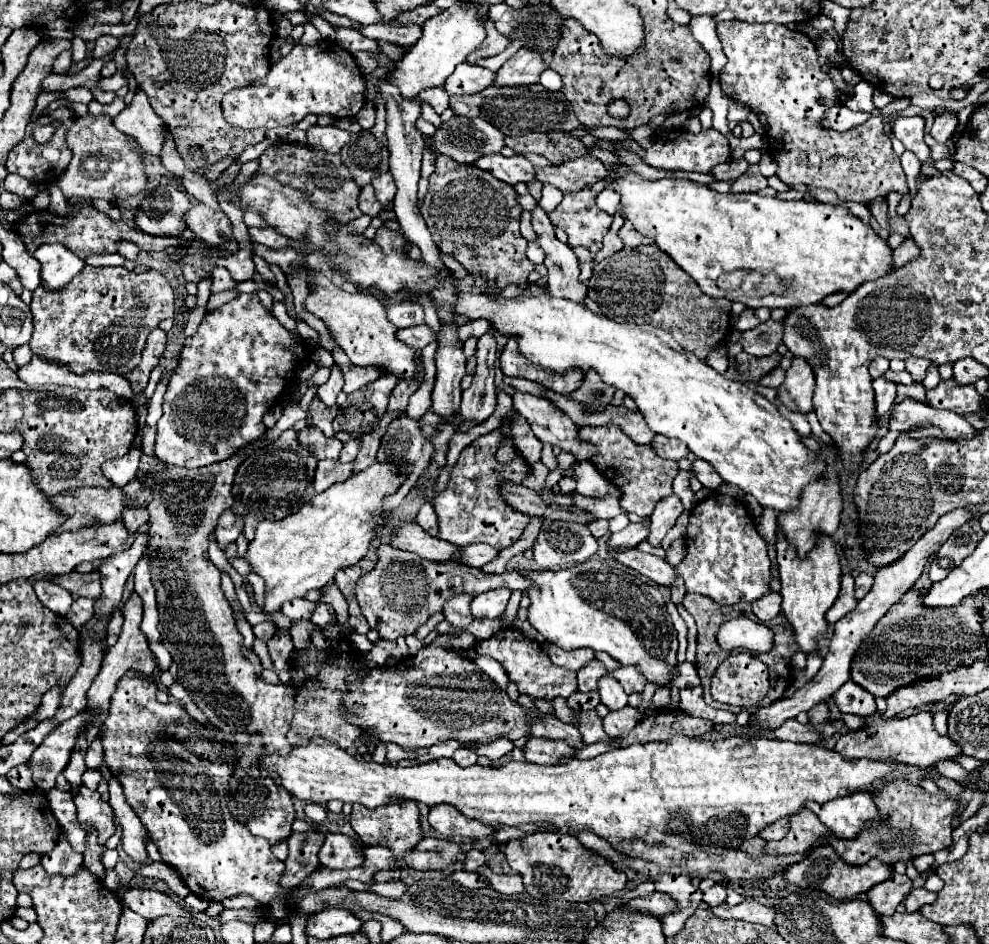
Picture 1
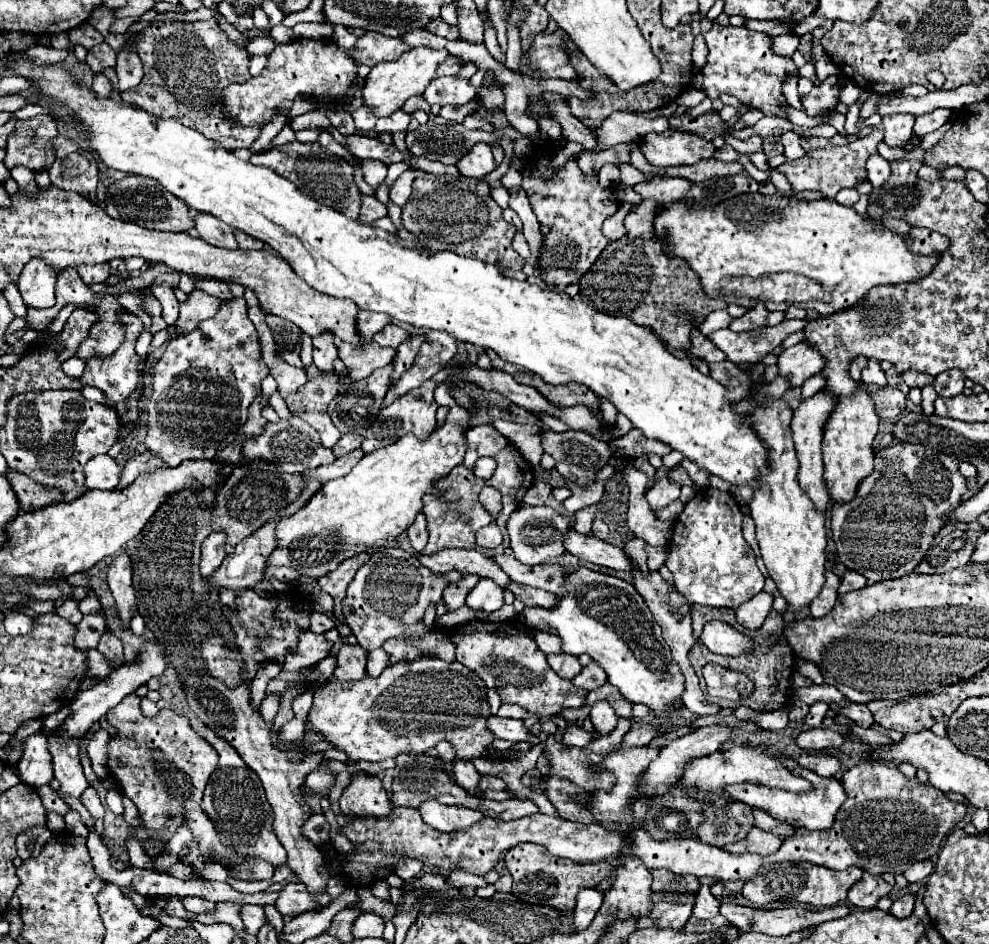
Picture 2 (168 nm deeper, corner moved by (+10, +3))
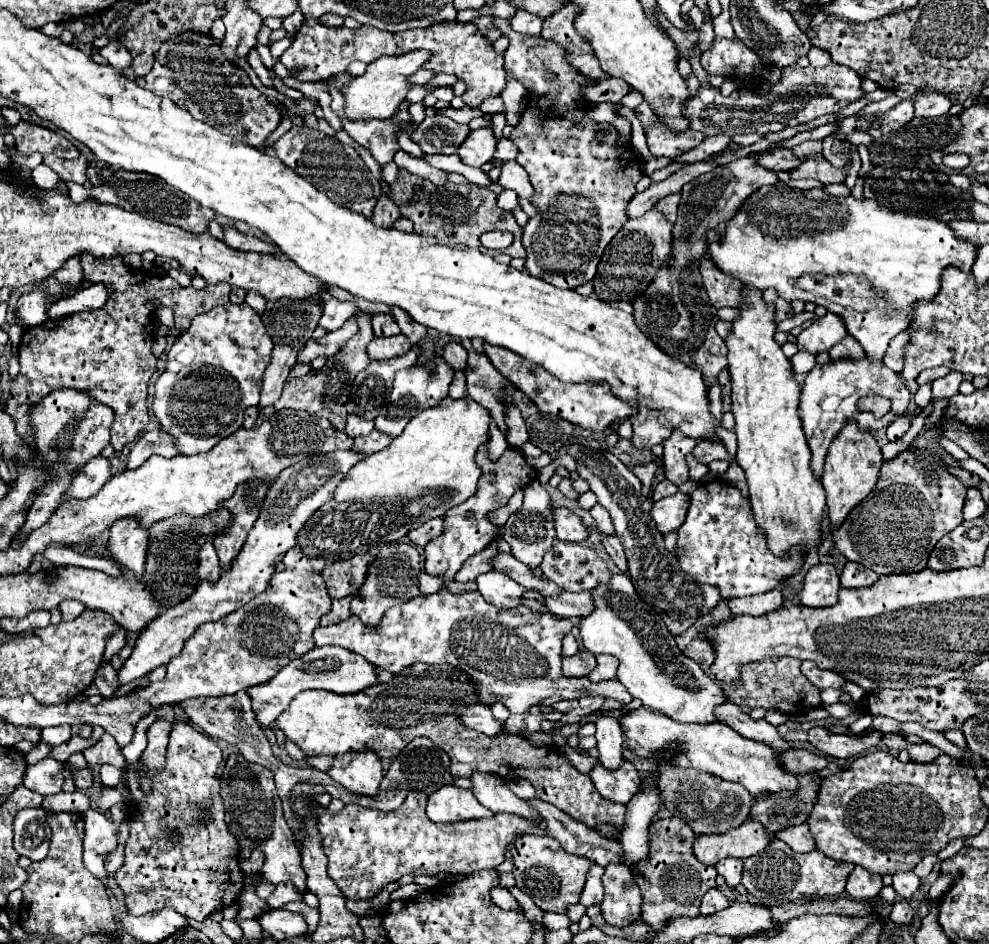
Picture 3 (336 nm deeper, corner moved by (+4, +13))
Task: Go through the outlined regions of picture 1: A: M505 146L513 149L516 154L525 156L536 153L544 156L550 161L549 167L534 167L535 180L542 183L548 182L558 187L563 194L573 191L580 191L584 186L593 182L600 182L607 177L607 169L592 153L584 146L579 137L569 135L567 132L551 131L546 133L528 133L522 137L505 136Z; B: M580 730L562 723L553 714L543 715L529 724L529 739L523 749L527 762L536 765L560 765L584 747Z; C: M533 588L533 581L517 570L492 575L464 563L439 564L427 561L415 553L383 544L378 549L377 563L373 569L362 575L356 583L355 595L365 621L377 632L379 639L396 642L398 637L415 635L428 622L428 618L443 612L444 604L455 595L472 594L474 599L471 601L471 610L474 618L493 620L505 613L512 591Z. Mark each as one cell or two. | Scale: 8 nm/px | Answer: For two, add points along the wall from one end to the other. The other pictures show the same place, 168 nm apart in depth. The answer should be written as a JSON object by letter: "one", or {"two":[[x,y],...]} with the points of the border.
{"A":{"two":[[589,152],[584,152],[570,160],[551,166]]},"B":{"two":[[529,738],[561,739],[574,750]]},"C":{"two":[[511,591],[507,587],[501,586],[491,588],[474,596]]}}

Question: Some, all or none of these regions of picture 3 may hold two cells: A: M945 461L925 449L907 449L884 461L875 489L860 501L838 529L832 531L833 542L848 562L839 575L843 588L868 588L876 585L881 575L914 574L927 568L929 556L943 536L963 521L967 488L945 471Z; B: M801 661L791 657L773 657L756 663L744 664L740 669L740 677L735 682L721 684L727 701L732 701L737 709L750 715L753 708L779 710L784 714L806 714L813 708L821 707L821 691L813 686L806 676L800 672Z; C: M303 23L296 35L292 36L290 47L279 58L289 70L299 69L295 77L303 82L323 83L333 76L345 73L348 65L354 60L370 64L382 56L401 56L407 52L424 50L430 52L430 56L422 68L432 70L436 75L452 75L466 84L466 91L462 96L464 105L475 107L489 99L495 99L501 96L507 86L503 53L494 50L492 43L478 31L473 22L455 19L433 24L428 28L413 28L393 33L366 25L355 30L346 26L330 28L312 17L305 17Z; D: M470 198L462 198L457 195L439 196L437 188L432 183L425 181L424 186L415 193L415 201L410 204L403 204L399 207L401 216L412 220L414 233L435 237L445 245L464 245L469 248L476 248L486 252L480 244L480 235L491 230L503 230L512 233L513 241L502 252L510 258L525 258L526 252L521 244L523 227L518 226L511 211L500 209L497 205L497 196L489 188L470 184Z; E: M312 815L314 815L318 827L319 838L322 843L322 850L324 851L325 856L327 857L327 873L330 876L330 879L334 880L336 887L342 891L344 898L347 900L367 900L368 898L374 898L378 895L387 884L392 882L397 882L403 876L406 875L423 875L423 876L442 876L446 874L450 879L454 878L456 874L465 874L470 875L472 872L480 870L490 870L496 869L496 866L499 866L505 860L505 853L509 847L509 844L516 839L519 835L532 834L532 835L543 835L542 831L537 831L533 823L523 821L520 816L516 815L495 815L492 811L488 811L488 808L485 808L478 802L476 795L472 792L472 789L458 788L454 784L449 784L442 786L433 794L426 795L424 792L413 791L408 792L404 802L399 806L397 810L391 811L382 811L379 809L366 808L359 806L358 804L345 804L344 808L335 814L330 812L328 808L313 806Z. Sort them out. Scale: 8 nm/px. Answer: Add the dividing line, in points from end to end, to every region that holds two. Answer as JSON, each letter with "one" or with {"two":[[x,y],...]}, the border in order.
{"A":{"two":[[849,561],[856,561],[866,565],[880,575]]},"B":"one","C":"one","D":"one","E":{"two":[[428,795],[424,807],[425,814],[436,823],[456,822],[495,815]]}}

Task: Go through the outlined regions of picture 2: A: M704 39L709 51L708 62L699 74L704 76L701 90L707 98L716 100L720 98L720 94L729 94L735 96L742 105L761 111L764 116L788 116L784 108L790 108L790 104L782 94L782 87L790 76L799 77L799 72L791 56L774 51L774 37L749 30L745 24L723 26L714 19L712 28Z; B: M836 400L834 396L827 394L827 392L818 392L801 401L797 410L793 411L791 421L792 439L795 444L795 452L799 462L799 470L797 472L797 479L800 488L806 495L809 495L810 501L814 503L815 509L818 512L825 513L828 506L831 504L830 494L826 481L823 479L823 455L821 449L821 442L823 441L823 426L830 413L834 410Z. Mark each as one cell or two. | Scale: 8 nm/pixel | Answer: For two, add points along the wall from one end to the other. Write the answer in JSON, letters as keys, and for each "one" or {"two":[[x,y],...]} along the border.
{"A":"one","B":"one"}

